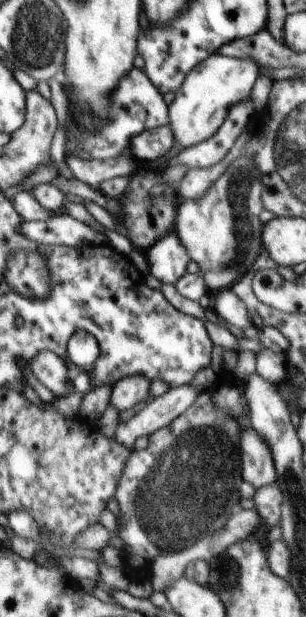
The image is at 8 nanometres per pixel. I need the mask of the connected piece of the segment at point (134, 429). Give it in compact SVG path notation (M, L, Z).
M190 384L169 388L162 397L155 397L153 401L140 406L138 413L126 423L120 422L116 427L115 440L125 445L126 449L134 450L139 437L148 438L158 429L169 425L198 399L200 393L200 389Z

